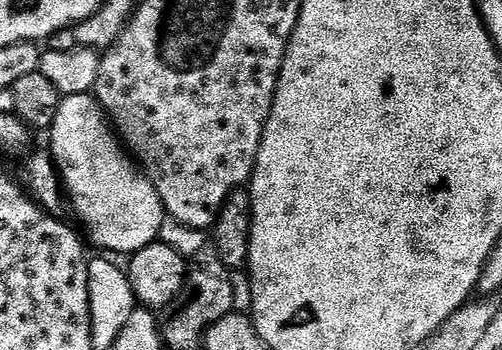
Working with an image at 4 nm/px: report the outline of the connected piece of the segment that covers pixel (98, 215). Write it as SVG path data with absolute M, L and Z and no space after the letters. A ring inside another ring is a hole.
M91 93L63 97L51 124L49 136L49 152L59 171L62 188L69 198L69 205L75 208L76 215L87 224L86 236L89 241L91 236L91 241L97 248L108 249L107 253L111 255L130 255L152 245L159 236L165 218L163 204L147 174L132 160L128 150L121 144L107 114L99 106L99 101Z

